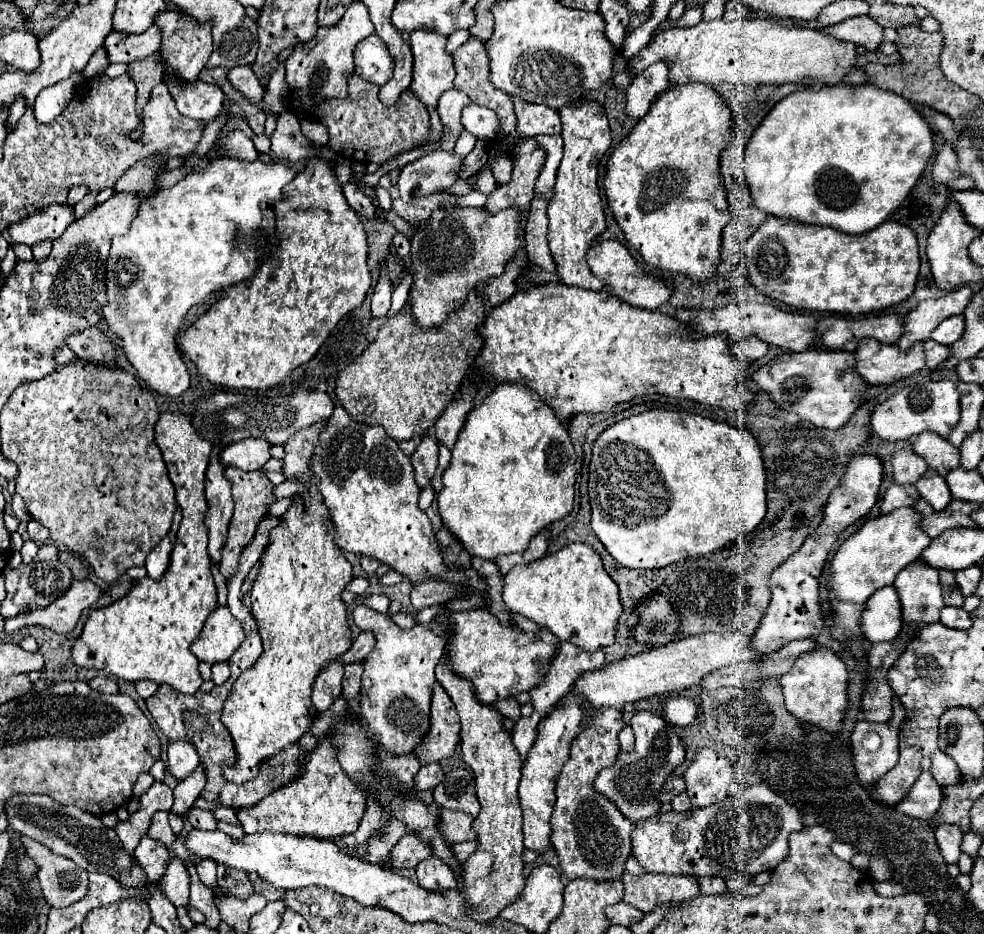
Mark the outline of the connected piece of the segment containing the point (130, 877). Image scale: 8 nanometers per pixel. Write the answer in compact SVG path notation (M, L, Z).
M136 866L132 868L132 872L124 872L124 876L118 876L118 882L124 886L140 886L140 884L146 884L148 878L144 876L144 870Z

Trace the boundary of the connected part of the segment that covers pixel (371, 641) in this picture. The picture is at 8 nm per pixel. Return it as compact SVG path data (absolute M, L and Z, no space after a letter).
M360 632L360 636L354 640L352 648L344 656L340 656L340 662L346 664L352 660L364 660L372 652L374 644L376 644L376 638L372 632Z

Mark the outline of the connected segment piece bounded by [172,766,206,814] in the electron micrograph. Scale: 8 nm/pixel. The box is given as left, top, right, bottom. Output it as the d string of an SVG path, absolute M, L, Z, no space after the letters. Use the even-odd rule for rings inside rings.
M198 766L196 772L192 776L188 776L188 780L178 782L178 786L174 788L174 806L172 806L172 810L176 814L186 814L186 810L194 804L194 800L198 798L204 784L206 784L206 776L204 776L202 766Z

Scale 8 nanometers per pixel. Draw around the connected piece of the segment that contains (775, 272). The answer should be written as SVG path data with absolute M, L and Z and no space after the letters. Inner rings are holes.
M768 216L764 224L744 242L744 254L748 258L748 278L758 292L798 310L810 312L826 310L848 312L848 315L858 316L890 308L894 304L900 304L914 292L920 272L916 234L906 224L894 220L886 220L884 224L862 236L850 236L830 226L810 226L802 222Z

